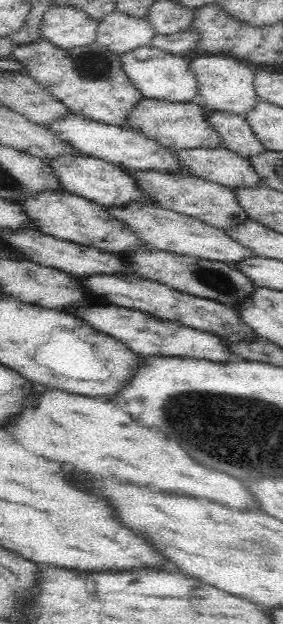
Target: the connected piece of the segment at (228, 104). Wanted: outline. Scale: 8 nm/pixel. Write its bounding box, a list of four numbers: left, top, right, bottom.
[188,56,259,115]

